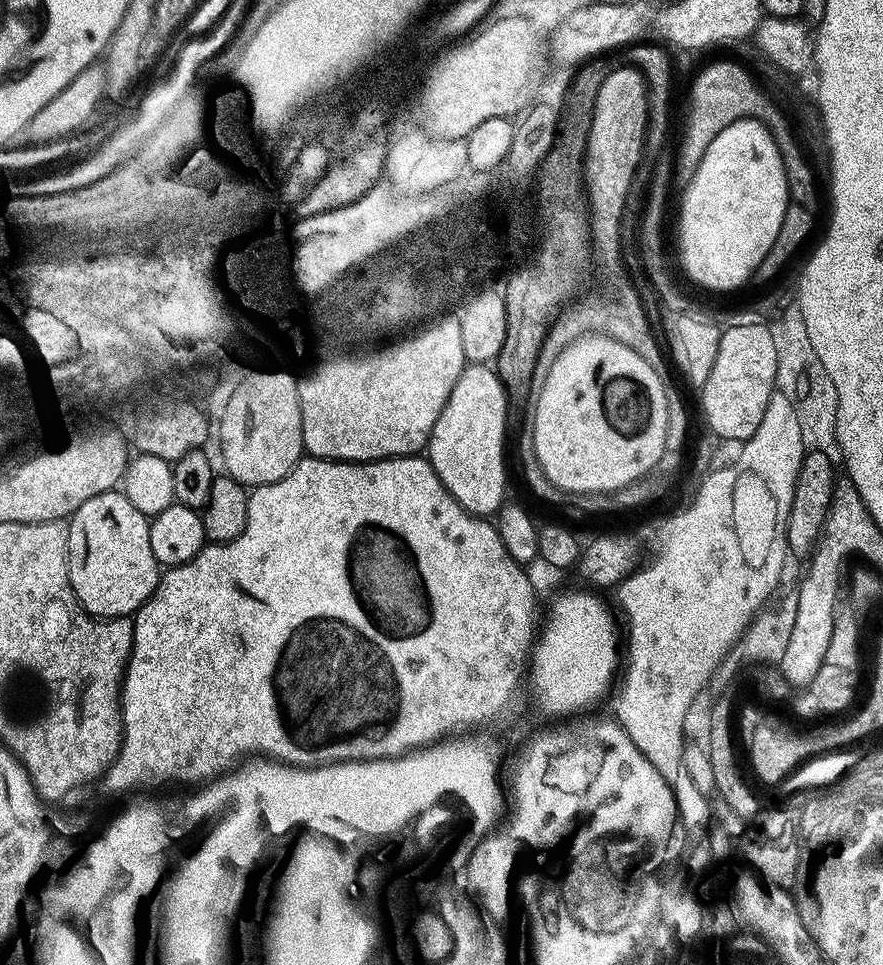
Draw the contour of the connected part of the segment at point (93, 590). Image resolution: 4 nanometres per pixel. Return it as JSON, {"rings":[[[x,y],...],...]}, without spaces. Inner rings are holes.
{"rings":[[[113,490],[100,493],[94,498],[90,498],[89,501],[84,502],[82,506],[78,506],[76,512],[73,512],[70,519],[67,521],[67,525],[68,573],[70,574],[70,586],[74,590],[78,602],[88,611],[88,615],[97,618],[115,618],[118,616],[131,617],[133,614],[139,612],[140,607],[152,597],[152,591],[160,584],[160,577],[162,575],[162,565],[154,558],[154,549],[150,547],[149,517],[144,516],[142,510],[138,510],[138,506],[134,506],[134,502],[130,502],[130,498],[124,496],[123,491]]]}

